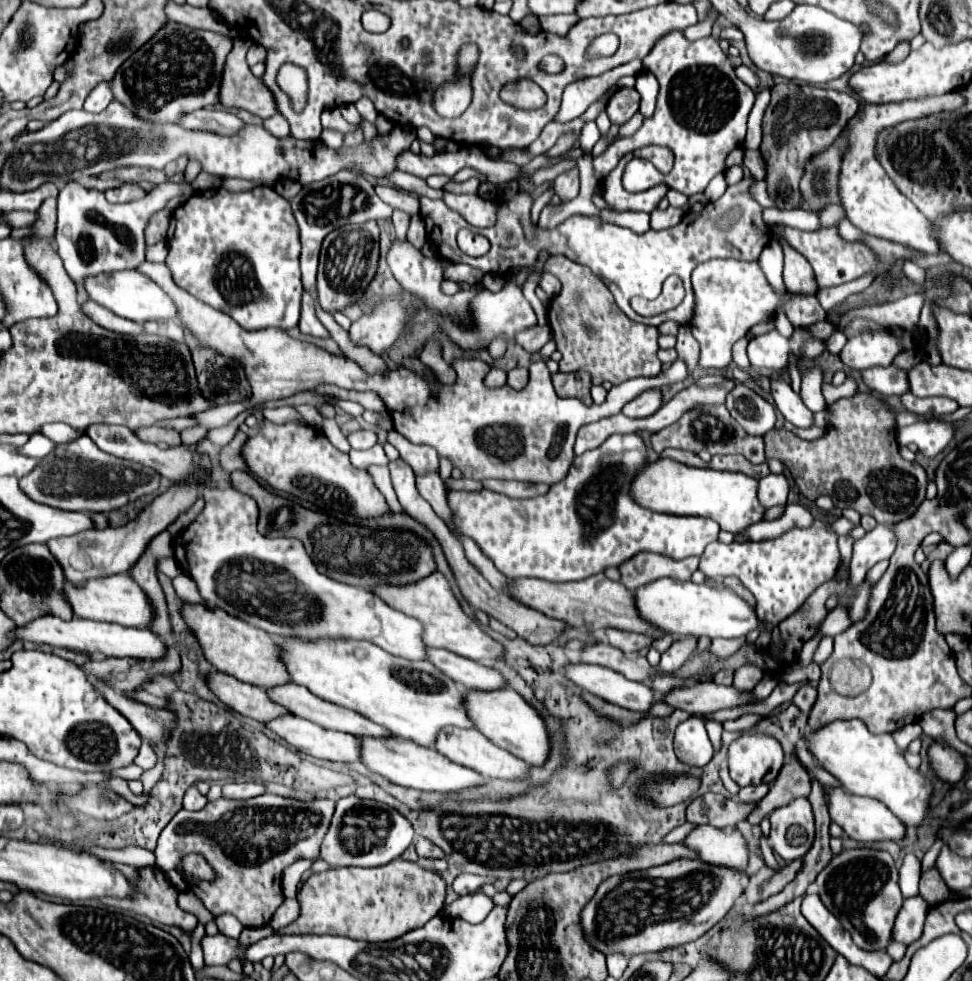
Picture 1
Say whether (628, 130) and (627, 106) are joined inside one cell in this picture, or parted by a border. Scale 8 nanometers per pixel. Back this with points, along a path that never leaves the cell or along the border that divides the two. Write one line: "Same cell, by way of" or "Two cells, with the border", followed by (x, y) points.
Two cells, with the border (621, 127), (624, 126), (636, 113), (639, 112)

